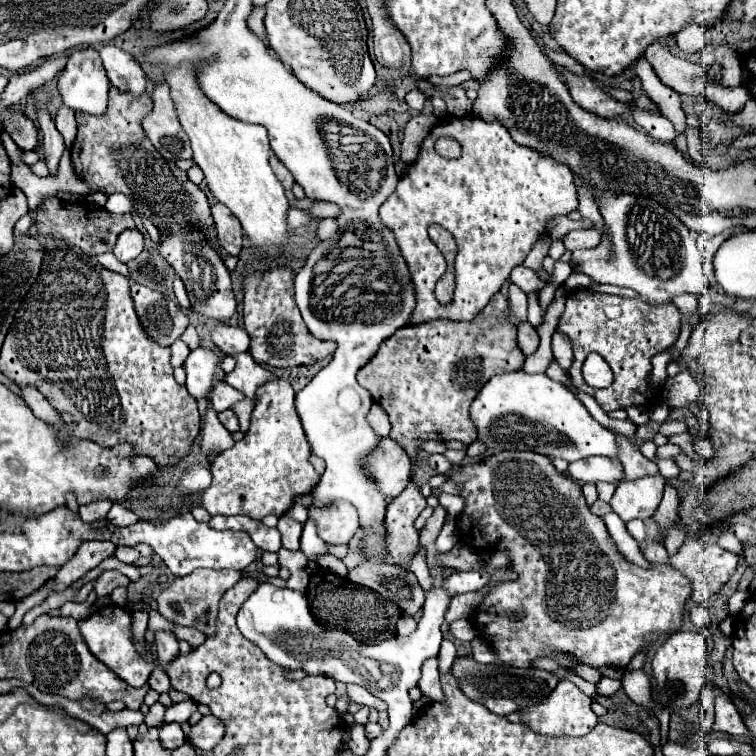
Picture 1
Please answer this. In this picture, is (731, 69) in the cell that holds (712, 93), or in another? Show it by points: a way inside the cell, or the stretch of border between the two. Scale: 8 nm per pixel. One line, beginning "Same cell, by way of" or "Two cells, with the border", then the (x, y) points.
Two cells, with the border (717, 82), (722, 87), (725, 88), (736, 88), (739, 87), (741, 84), (745, 83)

